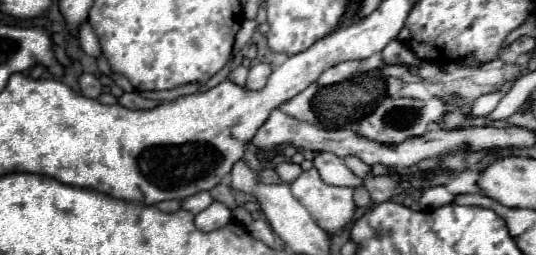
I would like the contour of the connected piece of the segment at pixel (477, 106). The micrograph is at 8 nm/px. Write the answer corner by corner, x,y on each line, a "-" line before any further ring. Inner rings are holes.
507,82
507,84
503,86
503,90
495,92
495,94
485,94
485,96
477,98
477,100
473,102
473,108
471,108
471,118
475,118
475,116
487,116
489,112
493,112
495,106
499,104
499,100
511,90
511,86
513,86
513,82

